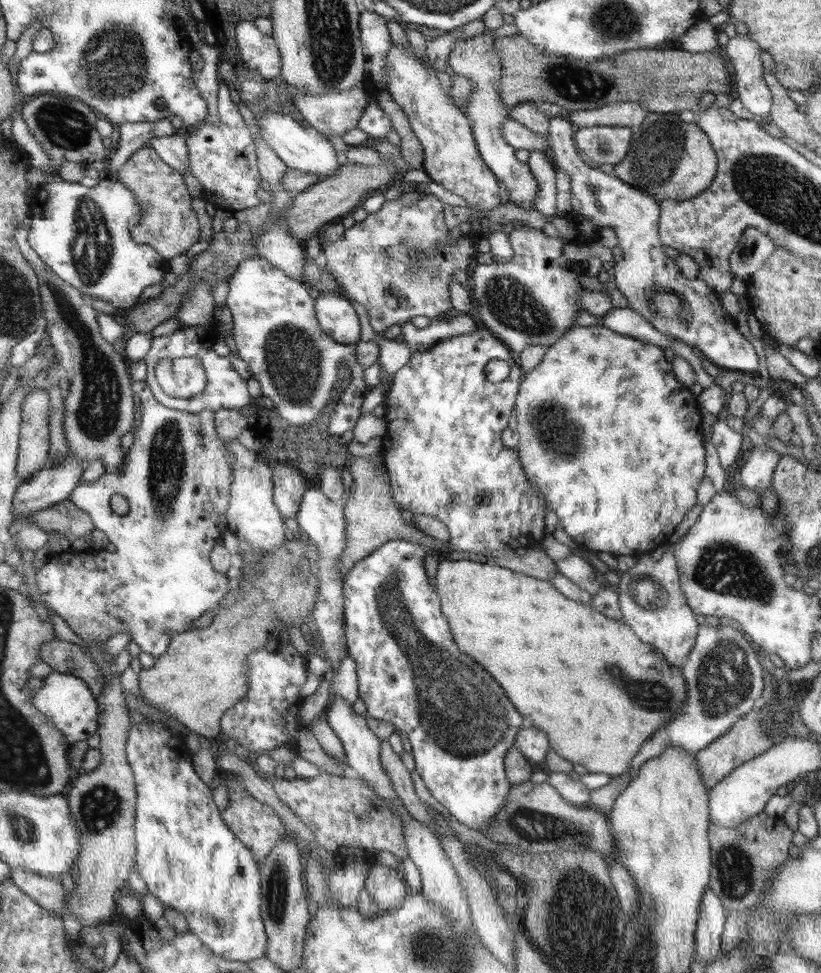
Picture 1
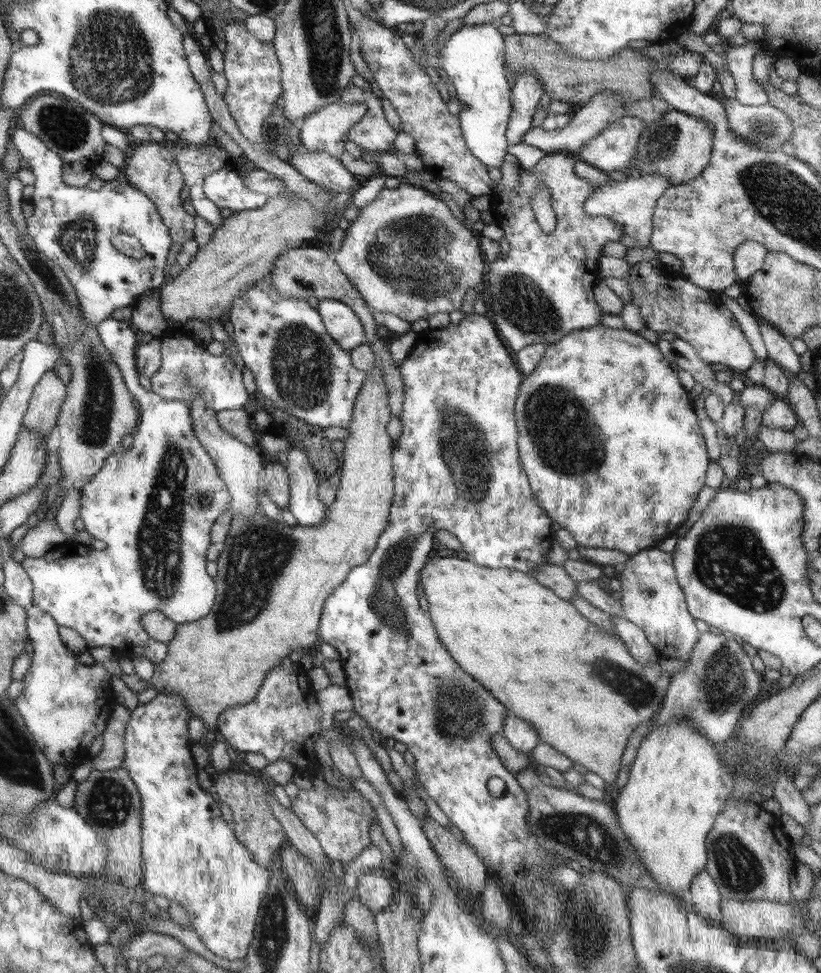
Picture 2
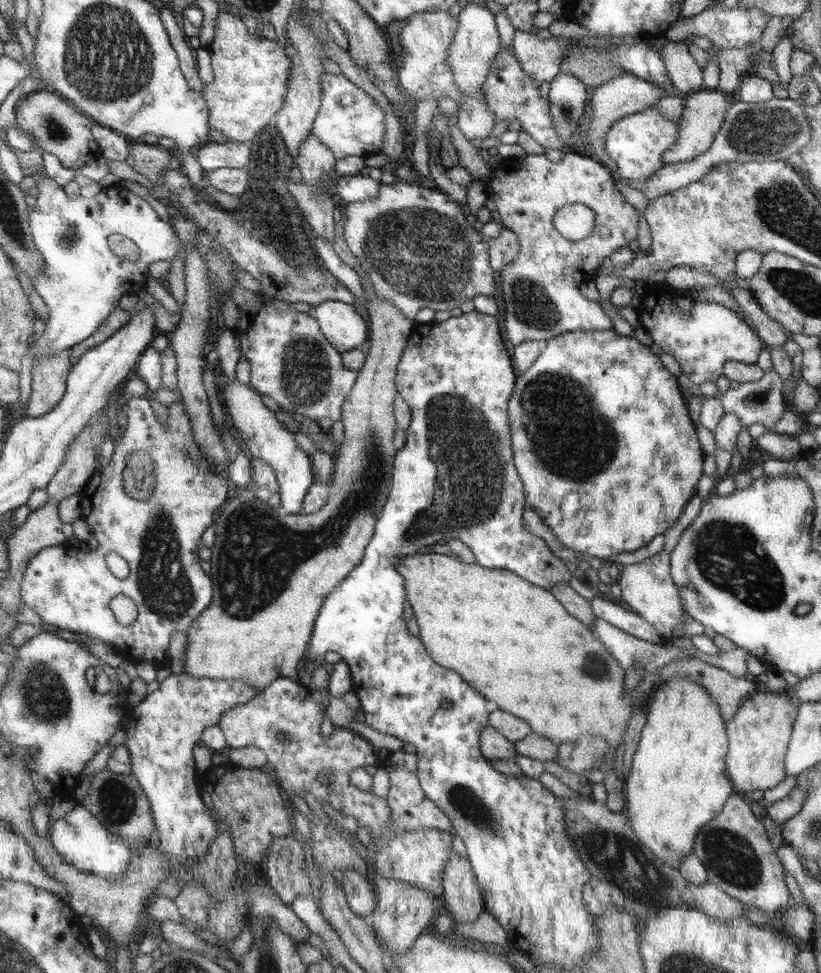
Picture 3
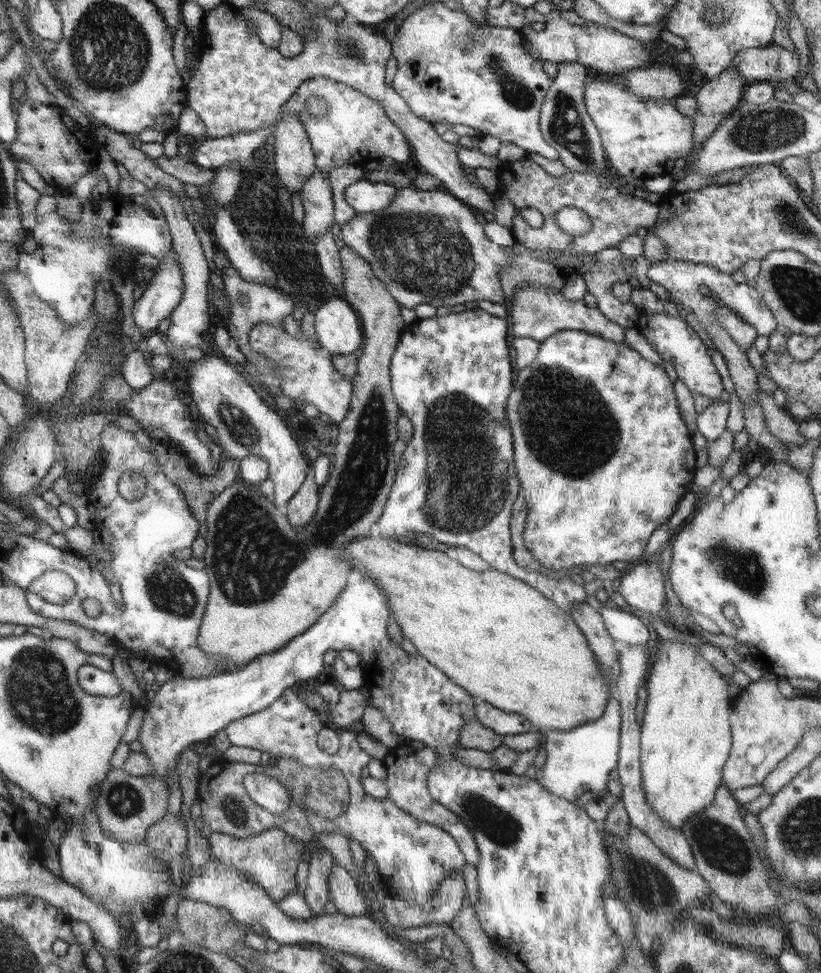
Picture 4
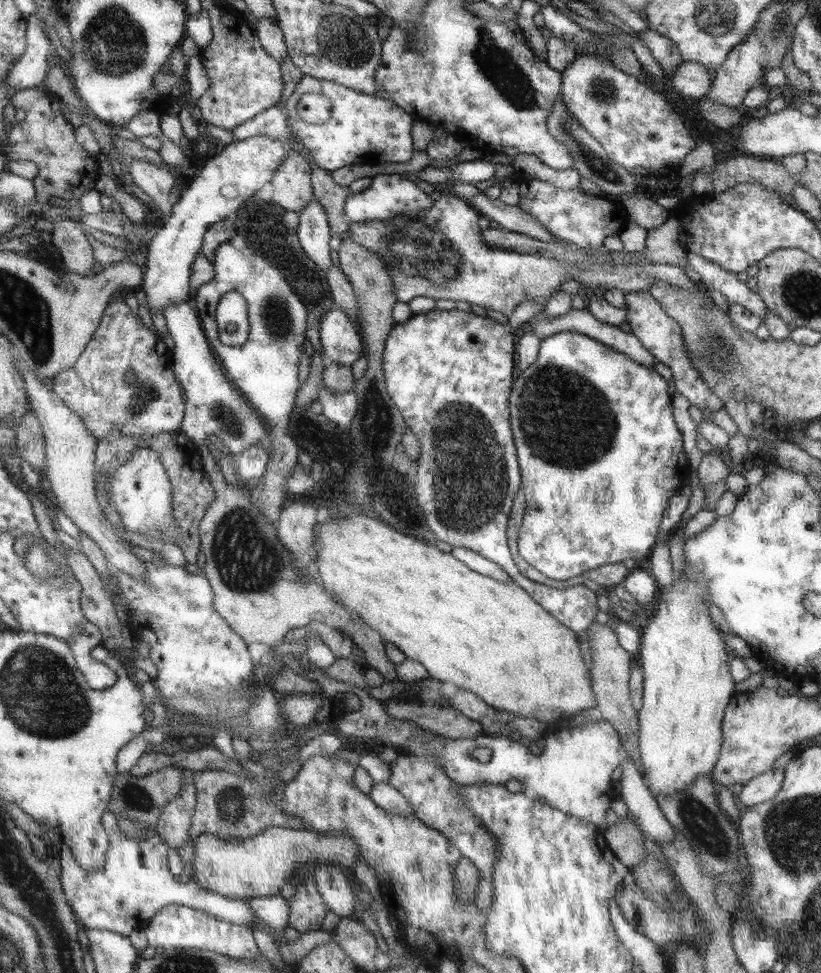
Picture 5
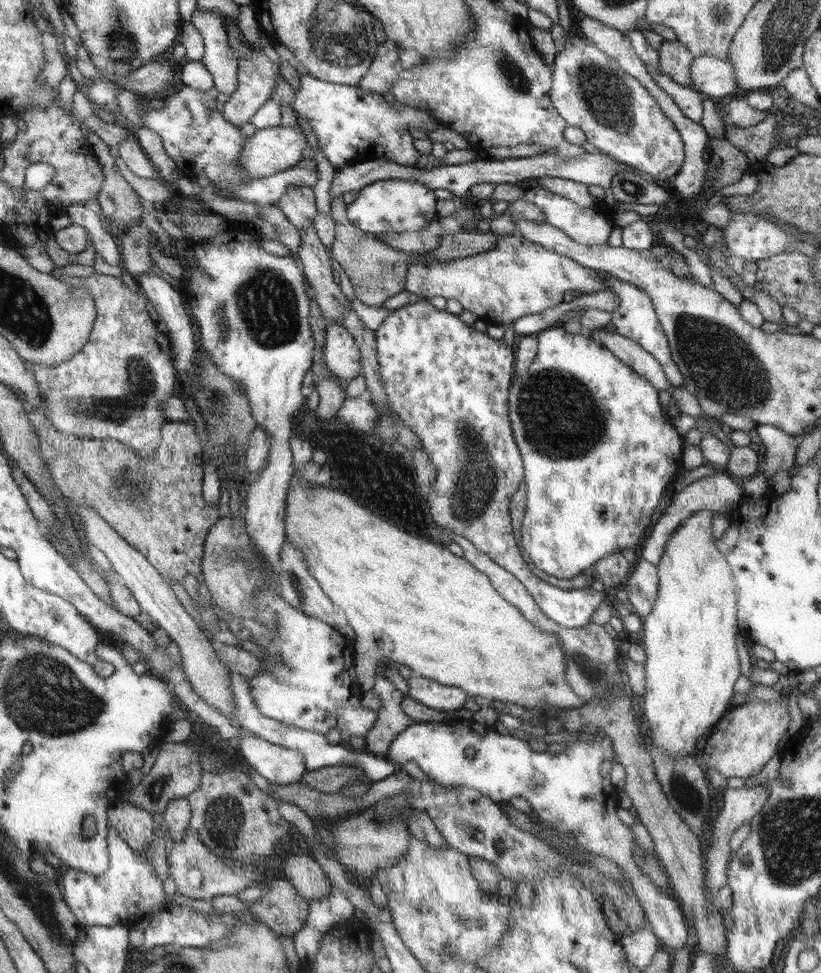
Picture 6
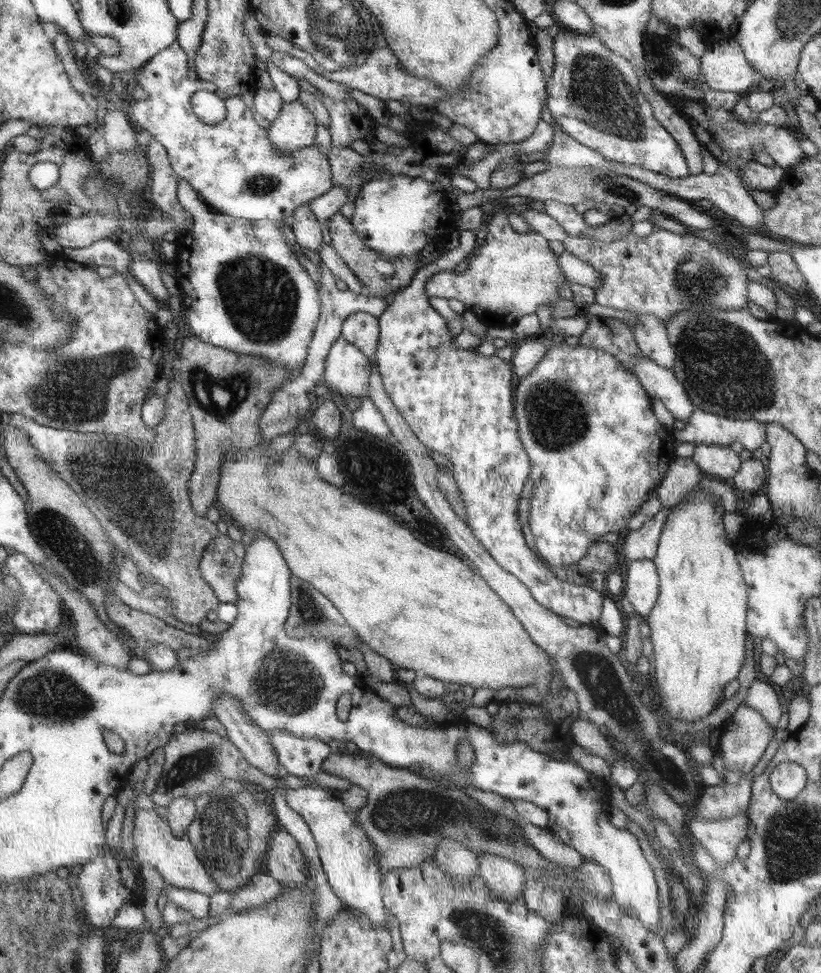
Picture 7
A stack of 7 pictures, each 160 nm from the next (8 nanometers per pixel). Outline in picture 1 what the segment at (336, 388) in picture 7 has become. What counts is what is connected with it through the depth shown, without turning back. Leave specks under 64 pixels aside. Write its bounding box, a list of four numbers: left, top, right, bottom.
[314,292,361,345]

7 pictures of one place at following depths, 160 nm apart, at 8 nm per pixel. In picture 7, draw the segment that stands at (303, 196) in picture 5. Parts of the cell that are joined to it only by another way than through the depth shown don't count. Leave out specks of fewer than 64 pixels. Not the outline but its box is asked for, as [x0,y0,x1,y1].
[289,204,324,252]

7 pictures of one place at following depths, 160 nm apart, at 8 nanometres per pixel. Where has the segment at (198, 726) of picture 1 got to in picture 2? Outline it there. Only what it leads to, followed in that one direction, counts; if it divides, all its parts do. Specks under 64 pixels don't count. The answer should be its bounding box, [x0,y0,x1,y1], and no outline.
[146,367,394,740]

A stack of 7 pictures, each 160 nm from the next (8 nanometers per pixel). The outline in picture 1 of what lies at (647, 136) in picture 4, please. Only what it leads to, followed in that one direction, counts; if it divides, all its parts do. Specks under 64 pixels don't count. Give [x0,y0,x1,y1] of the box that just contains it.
[573,126,633,166]

